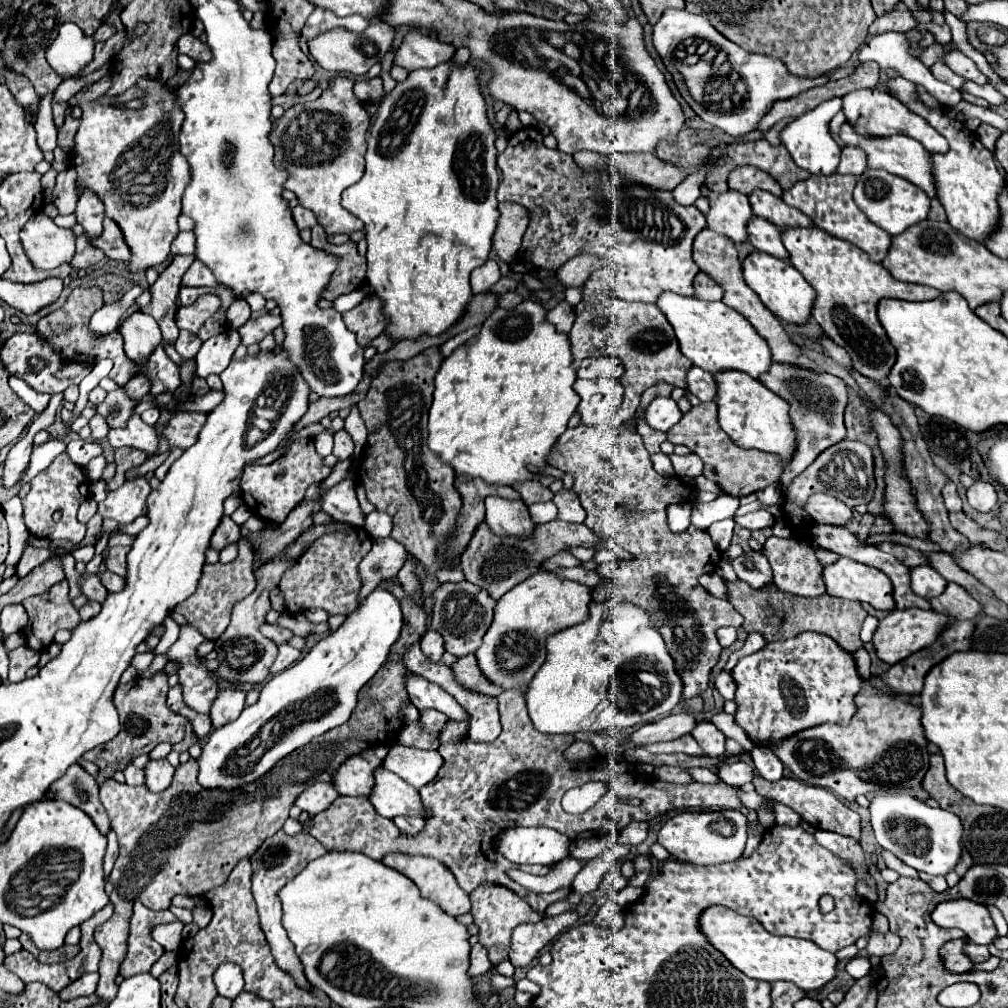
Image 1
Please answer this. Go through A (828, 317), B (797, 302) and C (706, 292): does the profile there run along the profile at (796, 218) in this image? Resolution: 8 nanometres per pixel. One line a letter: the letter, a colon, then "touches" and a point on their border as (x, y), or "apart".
A: touches (797, 227)
B: apart
C: apart

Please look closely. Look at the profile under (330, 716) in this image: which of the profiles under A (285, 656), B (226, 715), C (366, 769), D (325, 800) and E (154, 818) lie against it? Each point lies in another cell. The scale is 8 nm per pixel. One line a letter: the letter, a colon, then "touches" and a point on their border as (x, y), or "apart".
A: touches (288, 666)
B: touches (231, 721)
C: apart
D: apart
E: touches (326, 730)

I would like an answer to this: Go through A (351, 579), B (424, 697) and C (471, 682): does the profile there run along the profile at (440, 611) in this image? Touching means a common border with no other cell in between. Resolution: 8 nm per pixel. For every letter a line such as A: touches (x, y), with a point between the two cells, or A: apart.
A: apart
B: apart
C: touches (467, 654)

